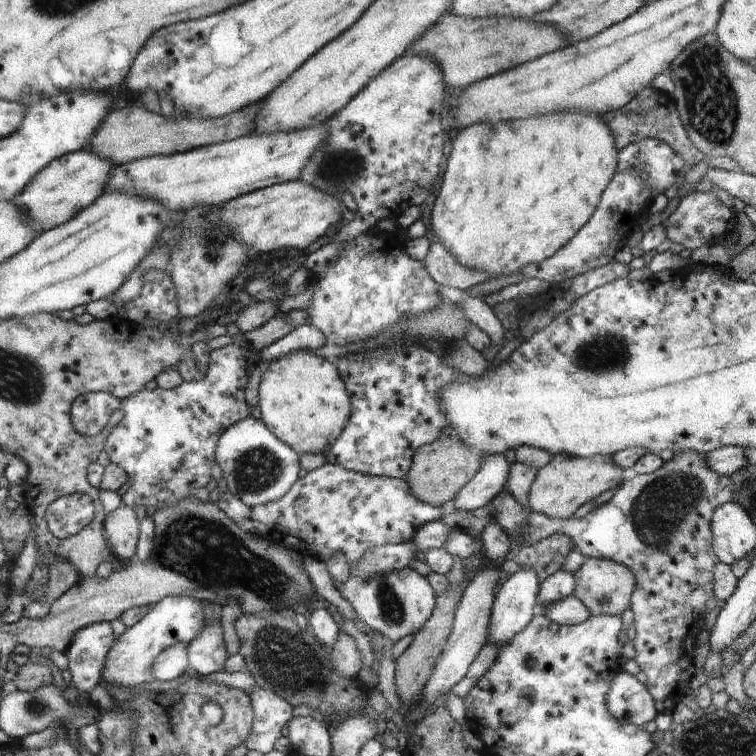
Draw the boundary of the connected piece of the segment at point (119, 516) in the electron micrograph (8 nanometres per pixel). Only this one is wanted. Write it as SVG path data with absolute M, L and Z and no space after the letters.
M119 505L108 513L106 527L114 556L117 559L133 560L138 550L140 531L140 522L134 509Z

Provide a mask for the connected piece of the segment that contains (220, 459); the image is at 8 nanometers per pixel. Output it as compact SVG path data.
M247 416L224 432L216 448L218 475L224 477L230 494L248 506L270 504L283 499L298 482L298 456L291 446L280 441L260 419Z

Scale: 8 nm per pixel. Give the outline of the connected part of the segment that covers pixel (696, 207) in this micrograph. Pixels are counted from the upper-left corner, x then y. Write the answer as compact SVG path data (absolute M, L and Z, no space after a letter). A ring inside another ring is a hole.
M692 191L681 199L676 210L670 214L667 220L668 224L665 228L667 238L672 242L682 244L684 248L694 250L703 244L714 242L726 230L733 228L732 222L736 224L736 213L716 197L716 192Z

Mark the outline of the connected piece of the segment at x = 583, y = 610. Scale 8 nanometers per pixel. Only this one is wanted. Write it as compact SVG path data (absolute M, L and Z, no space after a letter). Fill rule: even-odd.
M573 594L563 598L558 602L550 602L546 606L538 606L537 611L542 612L548 620L555 621L556 624L566 626L576 626L584 623L584 620L591 618L591 612L588 607Z

